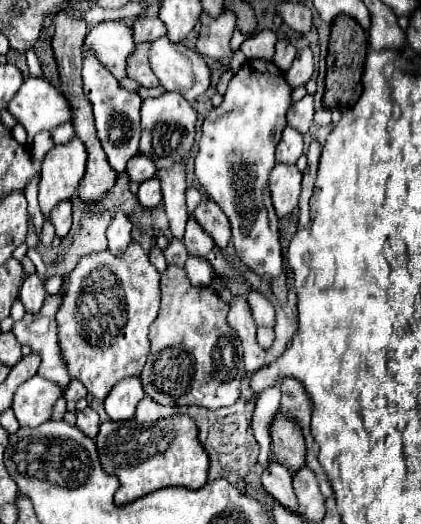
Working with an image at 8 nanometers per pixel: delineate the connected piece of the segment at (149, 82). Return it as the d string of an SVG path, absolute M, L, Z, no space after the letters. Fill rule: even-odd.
M137 44L135 54L133 54L131 60L129 60L127 72L129 72L129 76L131 76L133 80L137 80L141 86L145 86L145 88L155 88L155 86L159 86L159 80L155 78L153 70L151 70L151 66L149 66L149 62L147 62L147 50L149 50L149 44Z

